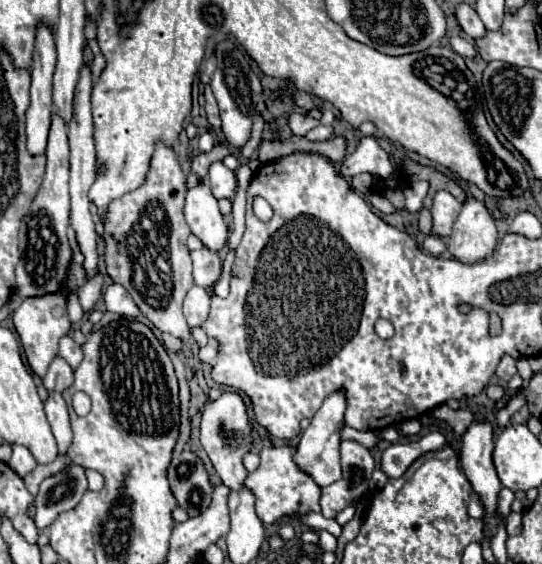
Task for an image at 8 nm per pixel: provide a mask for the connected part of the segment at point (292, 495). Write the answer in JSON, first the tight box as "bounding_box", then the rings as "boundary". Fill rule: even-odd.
{"bounding_box":[244,447,320,525],"boundary":[[[270,447],[260,453],[260,465],[254,473],[250,473],[244,481],[244,487],[254,493],[256,497],[256,515],[264,525],[278,523],[284,517],[292,517],[296,513],[312,513],[320,511],[320,487],[302,473],[296,463],[292,461],[294,447]]]}

